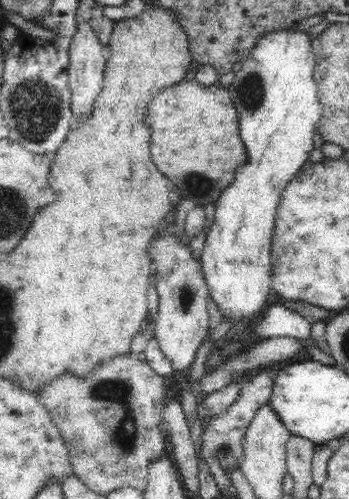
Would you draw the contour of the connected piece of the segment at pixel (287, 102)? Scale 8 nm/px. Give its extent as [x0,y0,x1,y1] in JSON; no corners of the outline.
[200,28,322,325]

